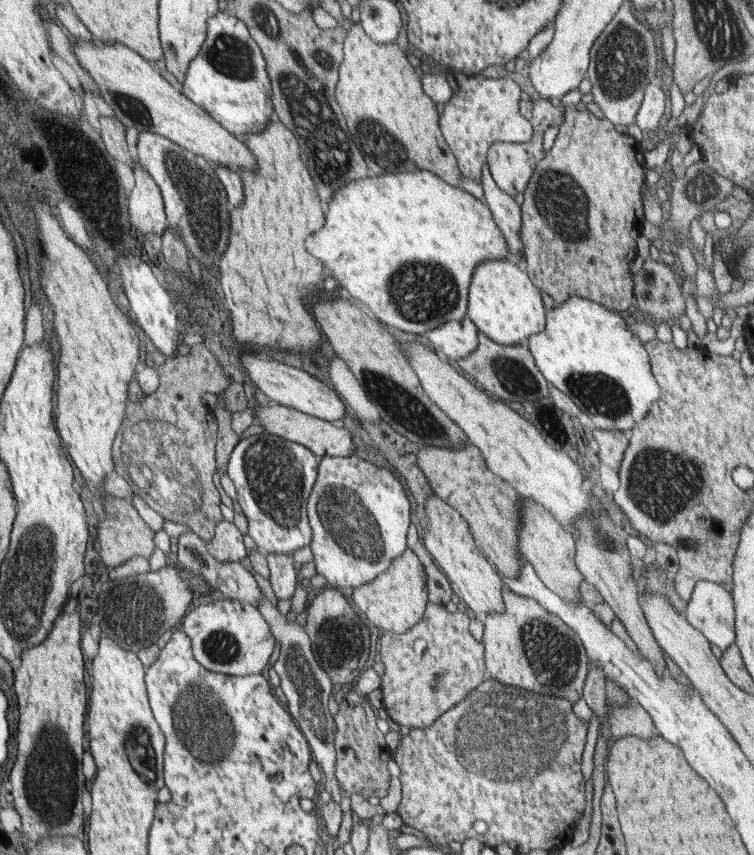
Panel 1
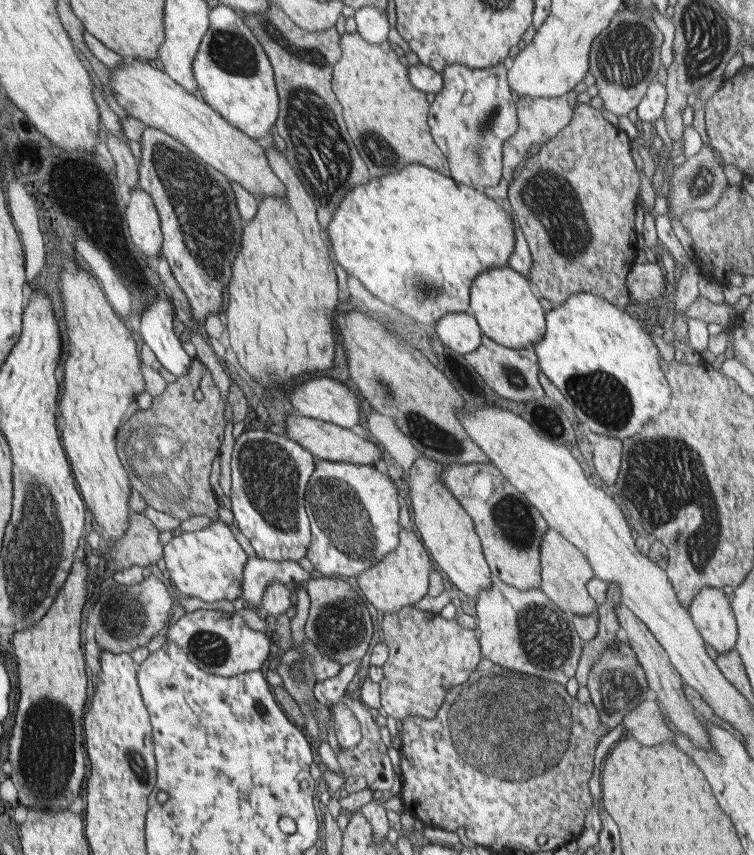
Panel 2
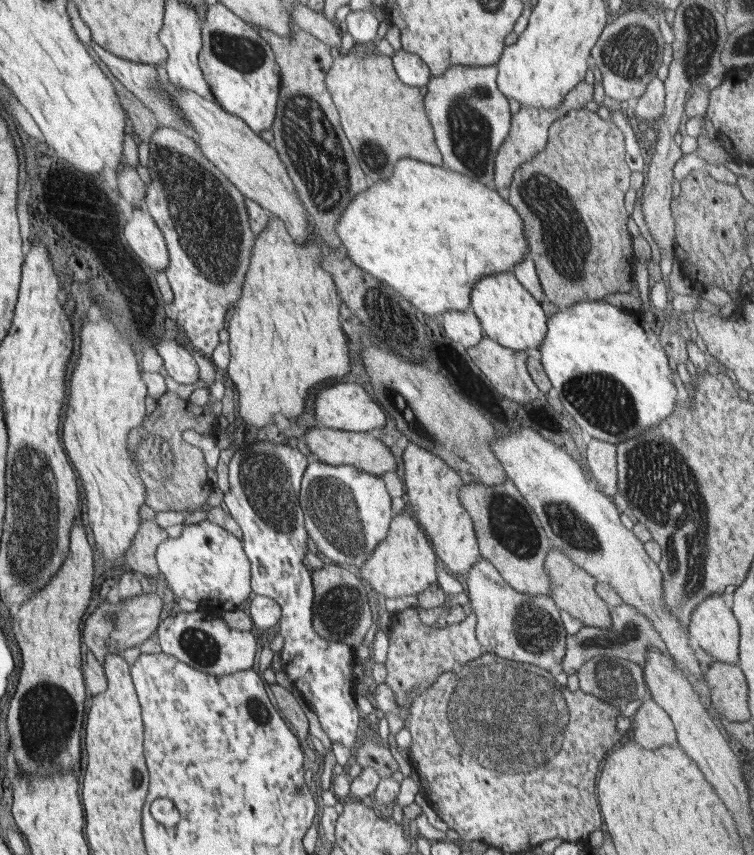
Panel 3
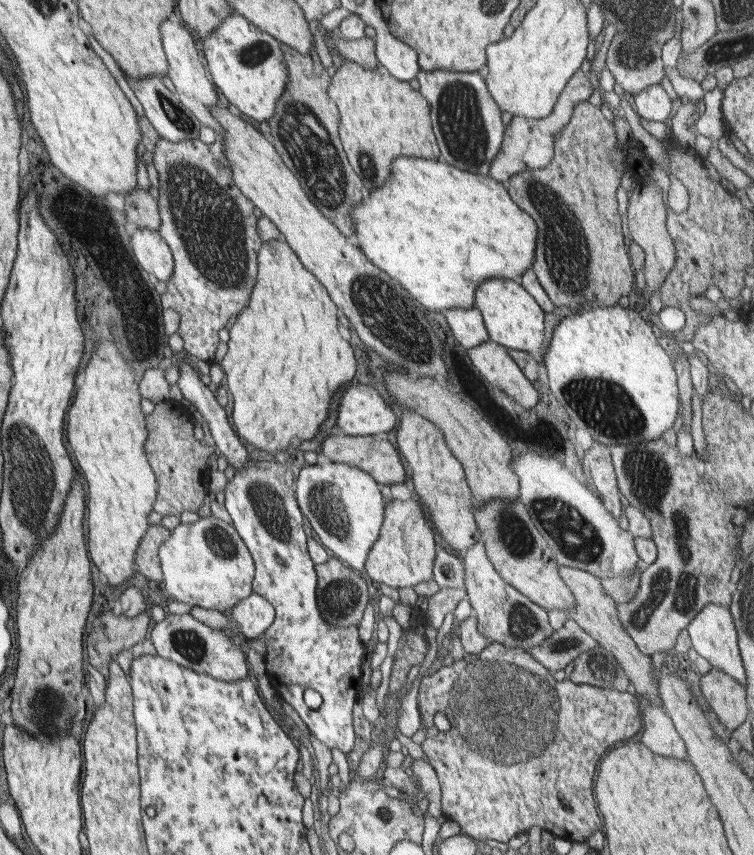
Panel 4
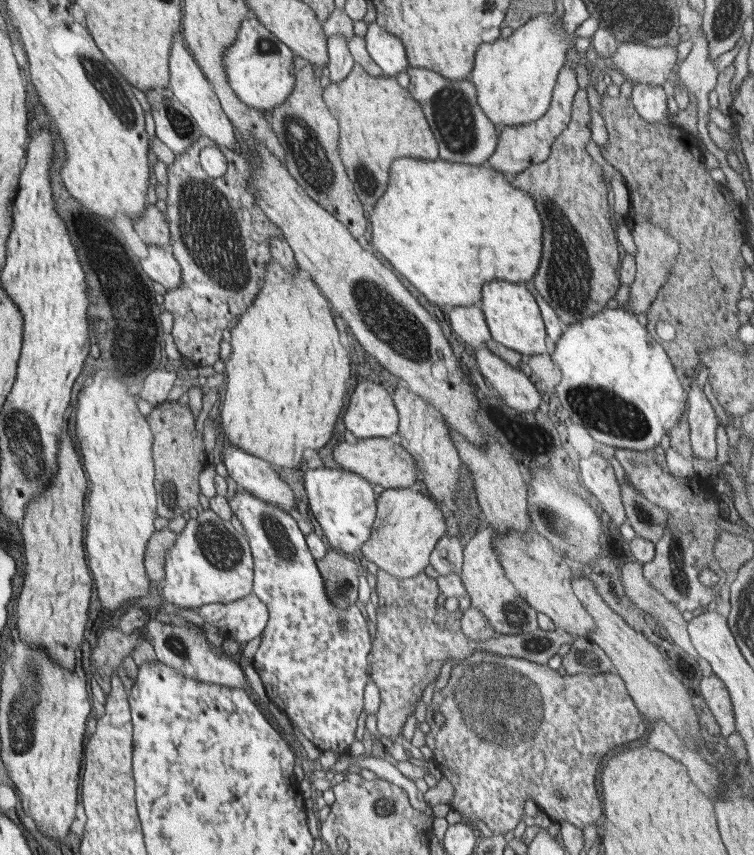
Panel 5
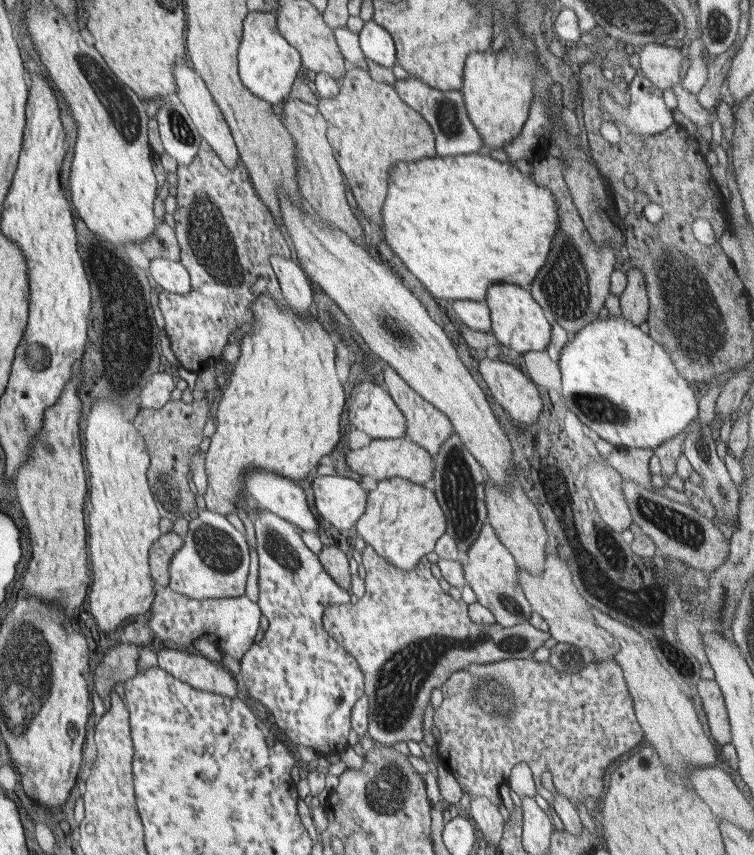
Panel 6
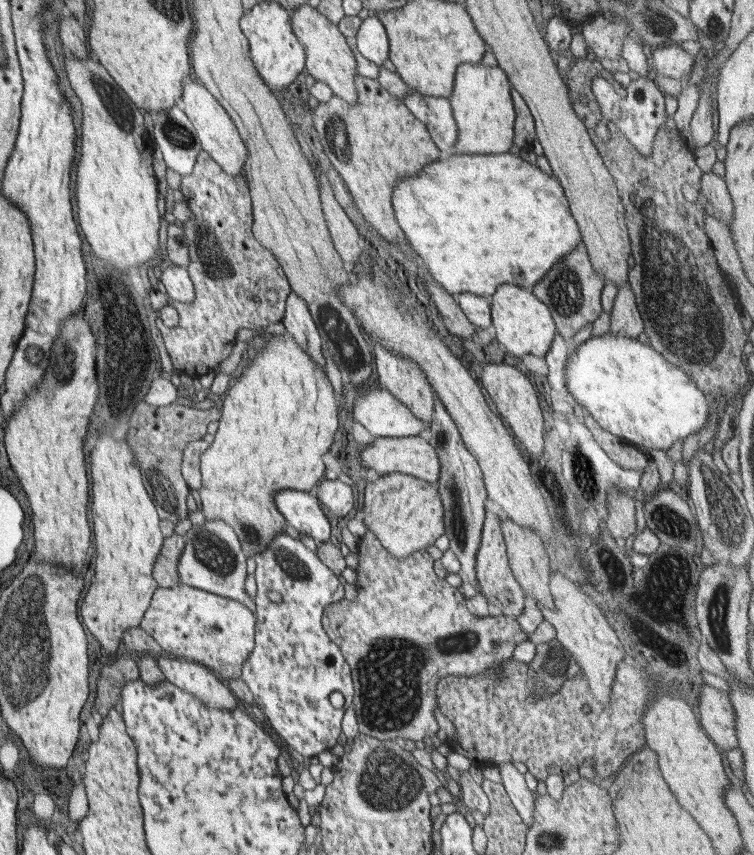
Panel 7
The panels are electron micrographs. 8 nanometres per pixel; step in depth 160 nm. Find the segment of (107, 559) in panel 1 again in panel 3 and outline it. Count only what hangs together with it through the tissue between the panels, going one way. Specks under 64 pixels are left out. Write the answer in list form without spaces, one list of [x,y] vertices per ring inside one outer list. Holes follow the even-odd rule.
[[[142,520],[132,544],[124,554],[128,566],[139,576],[157,576],[160,574],[156,560],[156,551],[161,542],[168,538],[166,529],[154,520]]]

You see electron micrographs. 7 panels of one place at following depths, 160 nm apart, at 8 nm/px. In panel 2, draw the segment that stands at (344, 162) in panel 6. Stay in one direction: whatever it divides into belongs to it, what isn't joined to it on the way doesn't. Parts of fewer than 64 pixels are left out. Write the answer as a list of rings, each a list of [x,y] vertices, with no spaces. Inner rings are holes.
[[[357,31],[345,33],[331,87],[344,108],[350,136],[372,176],[396,174],[406,164],[424,164],[440,175],[451,176],[448,159],[434,142],[427,123],[431,104],[426,93],[412,86],[408,64],[398,57],[388,41],[370,44]]]

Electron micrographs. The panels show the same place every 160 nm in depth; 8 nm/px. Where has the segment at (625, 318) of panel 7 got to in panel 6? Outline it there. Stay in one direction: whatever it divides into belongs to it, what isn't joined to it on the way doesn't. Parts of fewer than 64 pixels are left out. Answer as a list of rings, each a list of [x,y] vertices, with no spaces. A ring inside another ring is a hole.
[[[631,267],[627,271],[627,285],[619,296],[622,316],[635,325],[647,322],[649,317],[649,298],[645,276],[640,267]]]

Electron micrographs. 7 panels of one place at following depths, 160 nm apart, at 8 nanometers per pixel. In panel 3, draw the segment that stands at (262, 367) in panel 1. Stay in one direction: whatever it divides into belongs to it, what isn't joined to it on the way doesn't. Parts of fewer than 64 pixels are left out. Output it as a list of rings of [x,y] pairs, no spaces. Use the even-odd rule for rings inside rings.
[[[334,384],[316,394],[316,419],[327,428],[366,433],[386,426],[386,413],[374,401],[368,387],[359,384]]]

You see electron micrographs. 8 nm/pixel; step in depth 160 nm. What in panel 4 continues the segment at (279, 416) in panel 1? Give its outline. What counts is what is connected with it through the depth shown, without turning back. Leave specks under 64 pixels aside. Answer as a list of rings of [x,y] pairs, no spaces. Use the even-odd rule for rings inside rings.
[[[373,435],[365,436],[328,436],[322,440],[320,452],[323,456],[328,456],[332,462],[344,463],[353,467],[358,467],[367,472],[378,484],[391,485],[400,484],[405,481],[406,472],[402,465],[399,452],[392,446],[389,440],[381,440]]]

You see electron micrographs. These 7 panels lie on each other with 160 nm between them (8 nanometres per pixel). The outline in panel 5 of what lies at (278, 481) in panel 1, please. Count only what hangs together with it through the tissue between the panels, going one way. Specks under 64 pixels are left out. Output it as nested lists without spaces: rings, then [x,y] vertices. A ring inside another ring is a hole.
[[[238,489],[228,502],[229,512],[240,520],[253,554],[253,592],[269,610],[269,621],[261,632],[260,645],[254,656],[253,667],[263,682],[266,699],[287,714],[292,726],[298,727],[304,736],[318,749],[334,752],[349,750],[354,742],[356,722],[363,711],[364,691],[370,679],[366,672],[371,640],[363,609],[357,605],[337,608],[326,596],[322,575],[312,557],[306,539],[296,520],[269,506],[245,489]]]

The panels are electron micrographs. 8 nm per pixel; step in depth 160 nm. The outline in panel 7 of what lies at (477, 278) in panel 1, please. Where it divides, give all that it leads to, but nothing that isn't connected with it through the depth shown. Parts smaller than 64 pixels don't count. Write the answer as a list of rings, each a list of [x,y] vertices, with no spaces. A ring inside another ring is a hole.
[[[500,285],[489,297],[491,324],[498,342],[517,357],[534,355],[544,357],[558,332],[550,309],[534,296],[533,291],[514,285]]]

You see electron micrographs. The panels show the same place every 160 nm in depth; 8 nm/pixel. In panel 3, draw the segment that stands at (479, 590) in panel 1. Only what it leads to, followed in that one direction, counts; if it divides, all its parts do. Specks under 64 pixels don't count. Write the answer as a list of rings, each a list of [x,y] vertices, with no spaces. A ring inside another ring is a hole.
[[[408,441],[404,450],[404,478],[409,511],[422,531],[430,538],[437,558],[443,560],[447,570],[462,578],[480,560],[481,552],[470,515],[459,499],[459,488],[464,484],[461,476],[448,466],[440,457],[436,457]]]

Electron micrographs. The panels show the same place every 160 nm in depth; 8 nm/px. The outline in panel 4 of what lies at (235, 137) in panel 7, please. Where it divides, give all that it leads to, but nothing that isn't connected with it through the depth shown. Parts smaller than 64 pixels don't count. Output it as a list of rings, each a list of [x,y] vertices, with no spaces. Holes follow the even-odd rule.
[[[177,11],[170,18],[164,20],[164,23],[160,26],[163,49],[165,50],[169,64],[168,78],[174,83],[177,100],[182,107],[194,115],[202,126],[213,128],[215,134],[220,139],[223,136],[223,128],[217,123],[217,120],[213,117],[209,109],[216,105],[215,83],[212,82],[206,64],[196,51],[196,41],[195,37],[192,36],[191,30],[186,28],[184,23],[176,20],[176,18],[180,18]]]

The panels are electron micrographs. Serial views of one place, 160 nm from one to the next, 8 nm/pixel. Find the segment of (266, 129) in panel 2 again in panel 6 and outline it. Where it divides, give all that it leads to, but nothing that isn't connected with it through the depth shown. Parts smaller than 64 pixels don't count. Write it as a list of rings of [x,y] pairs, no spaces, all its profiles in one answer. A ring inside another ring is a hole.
[[[249,11],[243,21],[243,37],[237,59],[243,85],[254,96],[271,104],[285,102],[303,65],[300,53],[278,32],[274,12]]]

